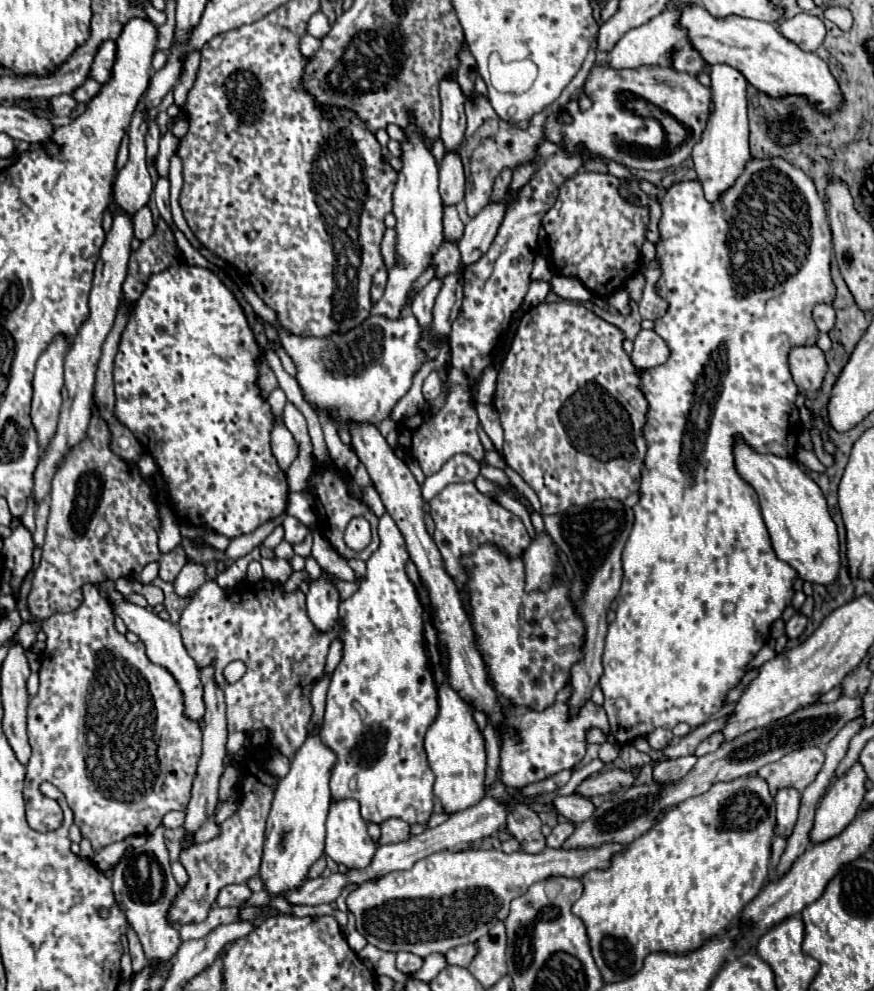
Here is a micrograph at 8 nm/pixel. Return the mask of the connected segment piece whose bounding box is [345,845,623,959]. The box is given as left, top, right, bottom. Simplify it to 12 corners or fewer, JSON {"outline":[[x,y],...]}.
{"outline":[[623,845],[439,851],[347,895],[391,953],[475,943],[511,899]]}

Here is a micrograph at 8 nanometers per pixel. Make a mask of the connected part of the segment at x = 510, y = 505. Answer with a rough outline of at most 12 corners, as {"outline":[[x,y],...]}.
{"outline":[[506,493],[495,501],[517,515],[530,538],[535,537],[530,515],[519,501]]}

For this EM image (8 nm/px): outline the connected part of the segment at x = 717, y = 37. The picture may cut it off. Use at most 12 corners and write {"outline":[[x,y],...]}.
{"outline":[[681,1],[679,23],[709,65],[739,69],[771,99],[821,115],[843,91],[817,53],[775,25],[713,19]]}

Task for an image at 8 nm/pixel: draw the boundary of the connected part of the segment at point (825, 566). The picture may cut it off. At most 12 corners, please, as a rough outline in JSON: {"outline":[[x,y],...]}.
{"outline":[[735,445],[777,557],[839,579],[837,525],[795,459]]}

